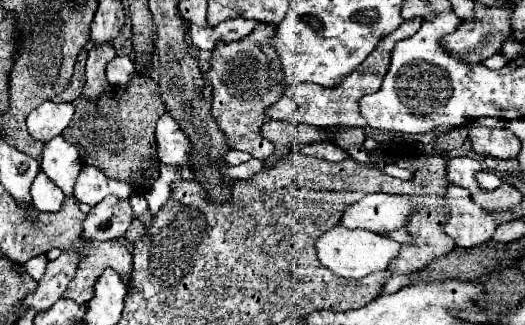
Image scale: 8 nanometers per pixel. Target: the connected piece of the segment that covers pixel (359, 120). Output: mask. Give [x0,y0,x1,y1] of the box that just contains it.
[266,18,422,128]

